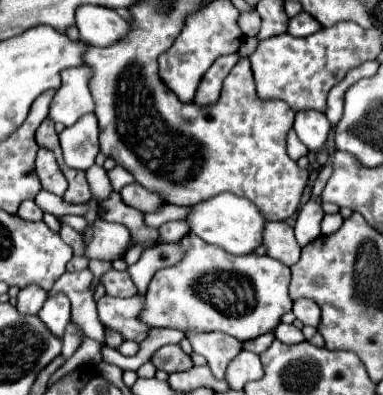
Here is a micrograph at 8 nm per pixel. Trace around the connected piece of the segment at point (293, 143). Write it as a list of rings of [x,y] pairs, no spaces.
[[[293,130],[287,134],[287,152],[293,160],[299,160],[301,156],[307,154],[307,148],[301,144],[301,140],[297,138],[297,134]]]

